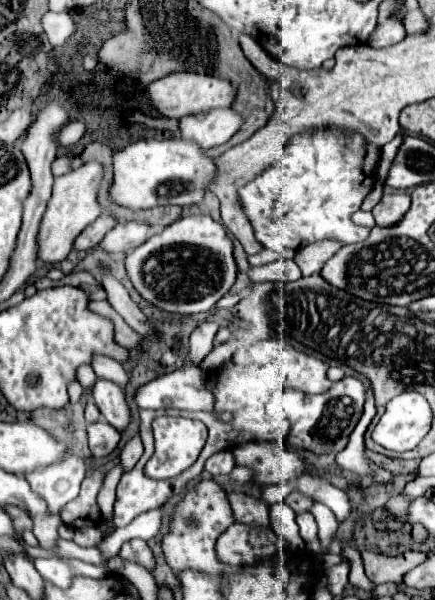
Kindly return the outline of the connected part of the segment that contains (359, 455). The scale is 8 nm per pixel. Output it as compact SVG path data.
M368 386L368 396L366 396L366 402L364 402L364 414L362 414L360 422L356 424L346 450L342 450L340 454L336 454L336 466L340 470L344 470L344 472L352 472L358 478L370 476L374 480L374 484L386 486L386 484L392 484L392 480L394 480L392 472L388 472L388 470L380 468L378 464L374 464L366 456L366 446L364 446L364 434L366 434L366 430L368 430L374 414L376 414L374 392Z

